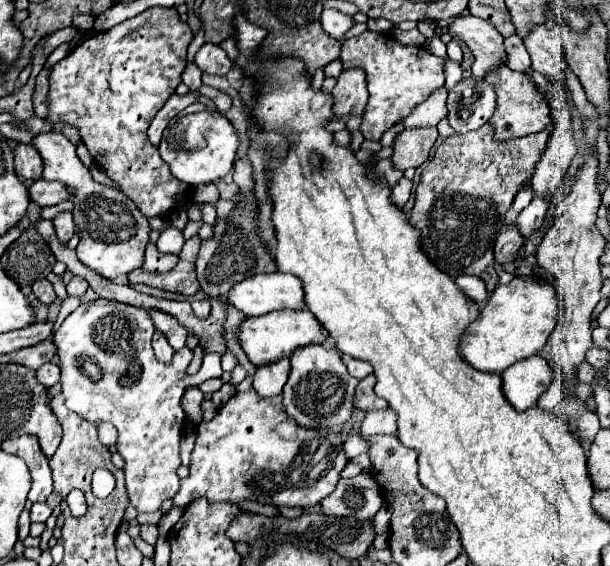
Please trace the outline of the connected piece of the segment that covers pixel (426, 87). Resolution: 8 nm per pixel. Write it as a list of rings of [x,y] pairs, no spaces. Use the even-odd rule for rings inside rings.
[[[367,30],[361,36],[345,40],[341,48],[341,62],[345,68],[361,66],[367,74],[369,100],[359,128],[365,140],[381,140],[387,128],[409,116],[419,102],[445,84],[441,58],[433,56],[425,46],[405,46],[381,32]]]

